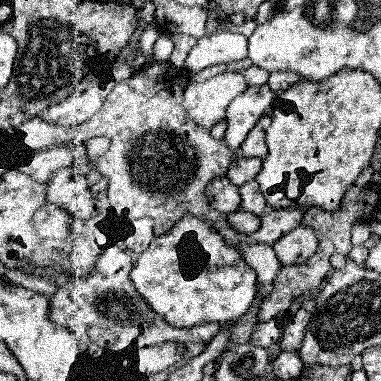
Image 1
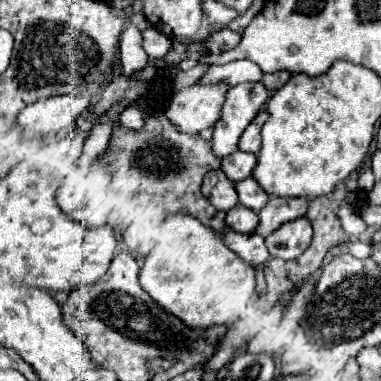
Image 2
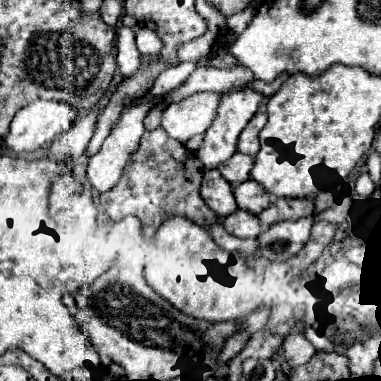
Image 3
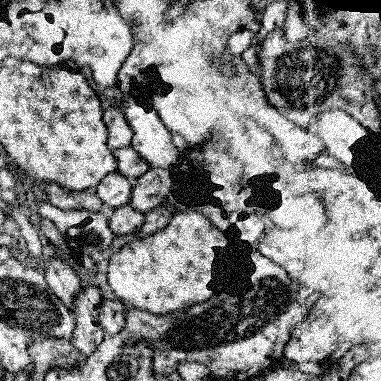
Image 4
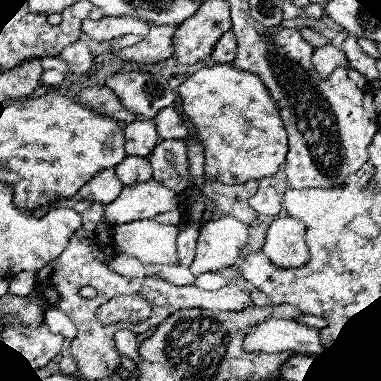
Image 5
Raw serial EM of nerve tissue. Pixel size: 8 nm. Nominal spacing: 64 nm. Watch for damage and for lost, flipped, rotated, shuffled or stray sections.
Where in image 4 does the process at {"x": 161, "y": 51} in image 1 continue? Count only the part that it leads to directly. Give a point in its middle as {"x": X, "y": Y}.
{"x": 239, "y": 41}

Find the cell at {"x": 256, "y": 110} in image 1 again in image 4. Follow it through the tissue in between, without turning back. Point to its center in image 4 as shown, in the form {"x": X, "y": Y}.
{"x": 152, "y": 141}

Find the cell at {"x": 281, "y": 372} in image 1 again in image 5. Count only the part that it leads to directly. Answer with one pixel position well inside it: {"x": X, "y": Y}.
{"x": 194, "y": 39}

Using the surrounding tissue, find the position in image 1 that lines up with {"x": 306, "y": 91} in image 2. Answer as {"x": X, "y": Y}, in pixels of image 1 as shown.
{"x": 311, "y": 95}

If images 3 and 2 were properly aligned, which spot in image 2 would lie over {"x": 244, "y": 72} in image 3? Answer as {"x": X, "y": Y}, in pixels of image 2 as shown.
{"x": 247, "y": 69}

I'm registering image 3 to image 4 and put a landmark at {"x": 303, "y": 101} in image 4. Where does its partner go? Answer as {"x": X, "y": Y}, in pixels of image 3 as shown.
{"x": 73, "y": 94}

